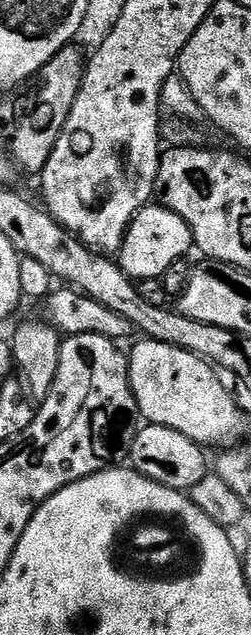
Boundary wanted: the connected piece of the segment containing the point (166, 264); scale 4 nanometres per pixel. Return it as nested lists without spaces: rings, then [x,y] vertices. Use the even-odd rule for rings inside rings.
[[[147,204],[130,222],[120,249],[116,254],[117,265],[126,273],[127,279],[158,278],[166,274],[194,246],[194,237],[188,224],[180,216],[161,204]]]

